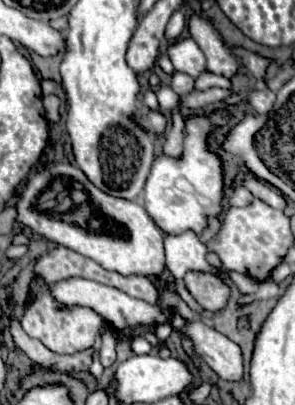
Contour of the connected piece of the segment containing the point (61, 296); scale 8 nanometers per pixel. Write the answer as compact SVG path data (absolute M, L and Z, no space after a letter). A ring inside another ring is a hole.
M69 278L69 280L57 282L55 288L53 288L53 296L59 302L63 302L63 304L79 304L79 306L93 308L95 312L99 312L117 330L123 330L127 326L137 326L137 324L141 324L141 326L161 324L167 318L167 310L165 308L161 310L159 306L153 306L153 304L147 304L143 300L131 298L125 292L117 290L117 288L111 288L111 286L93 282L93 280L85 280L85 278Z

